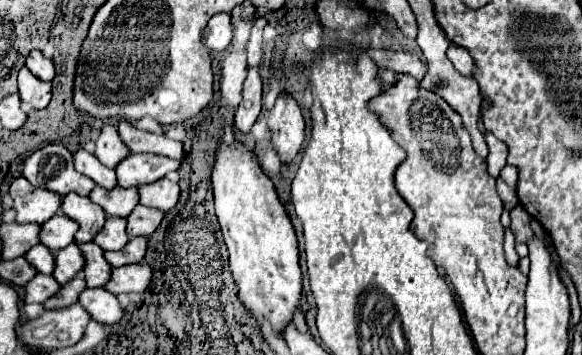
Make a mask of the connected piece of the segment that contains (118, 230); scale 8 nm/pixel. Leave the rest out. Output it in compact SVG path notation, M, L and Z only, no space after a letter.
M107 217L103 229L93 239L103 251L119 251L123 245L127 245L129 237L125 231L125 219L119 217Z

